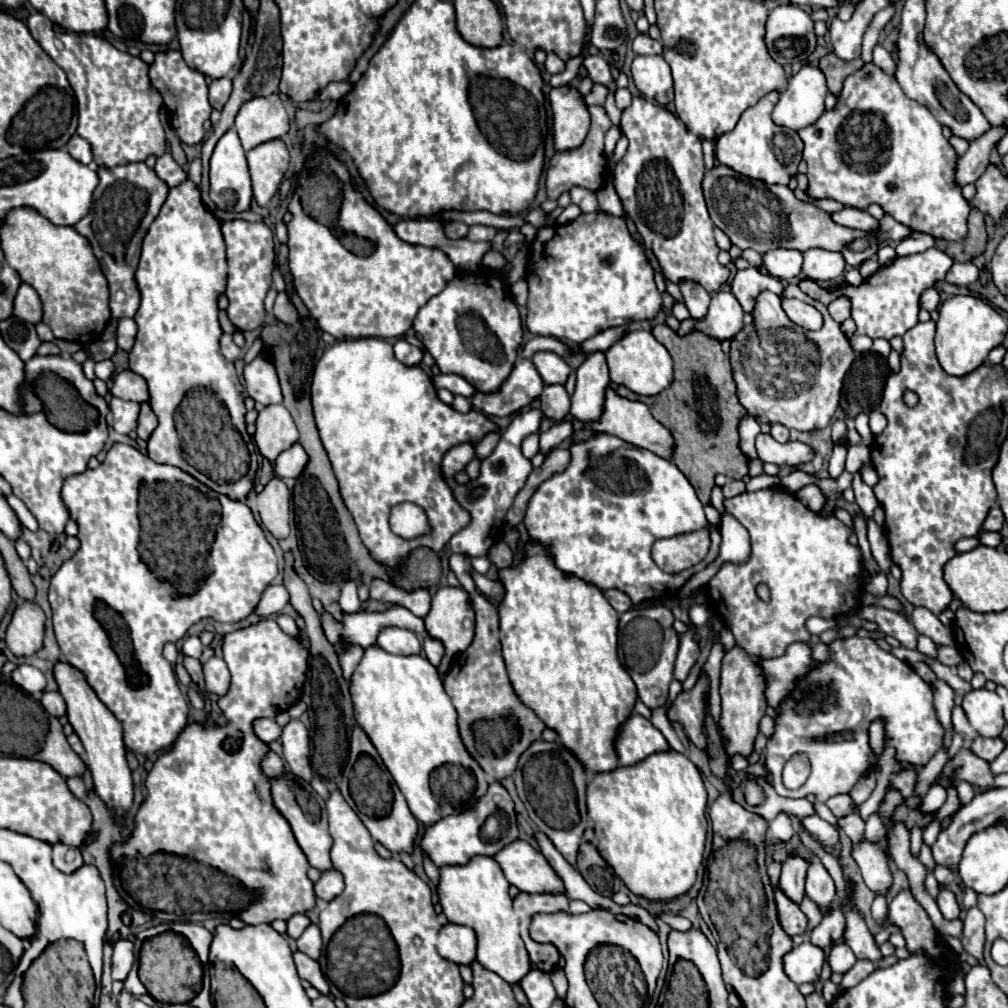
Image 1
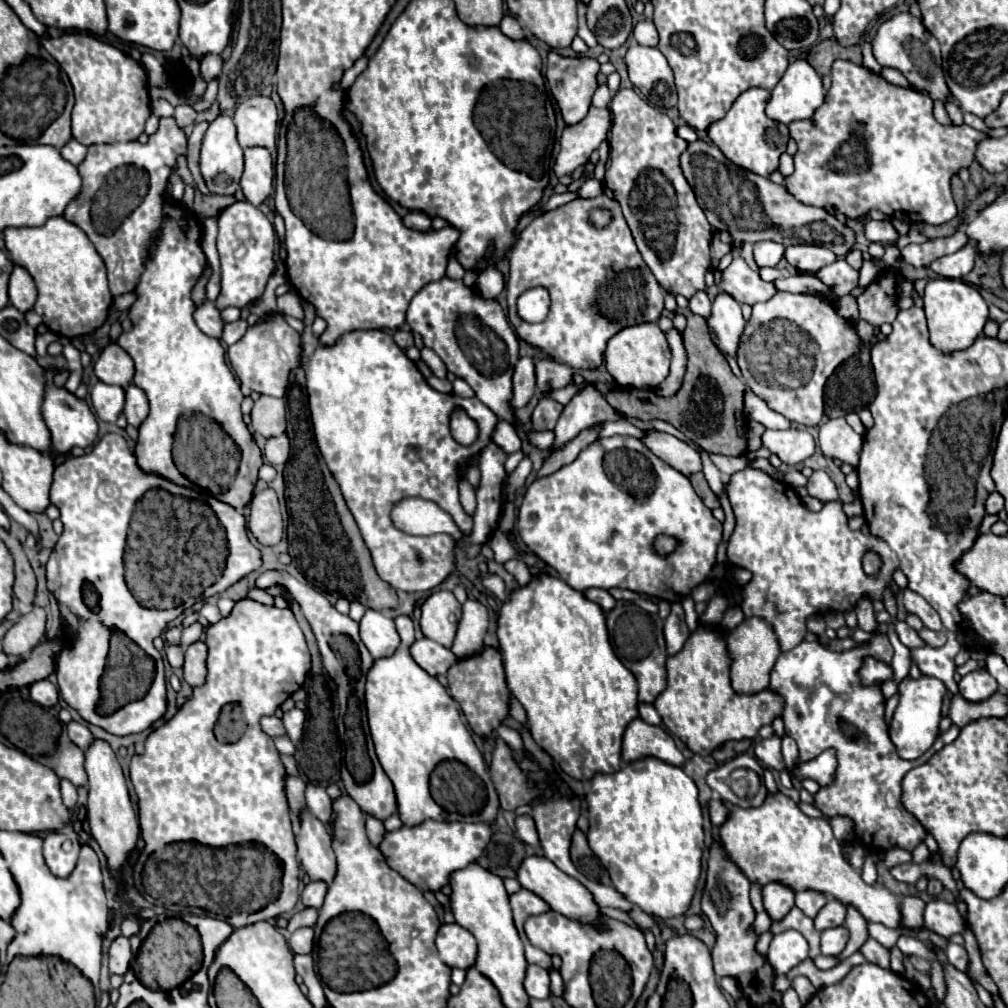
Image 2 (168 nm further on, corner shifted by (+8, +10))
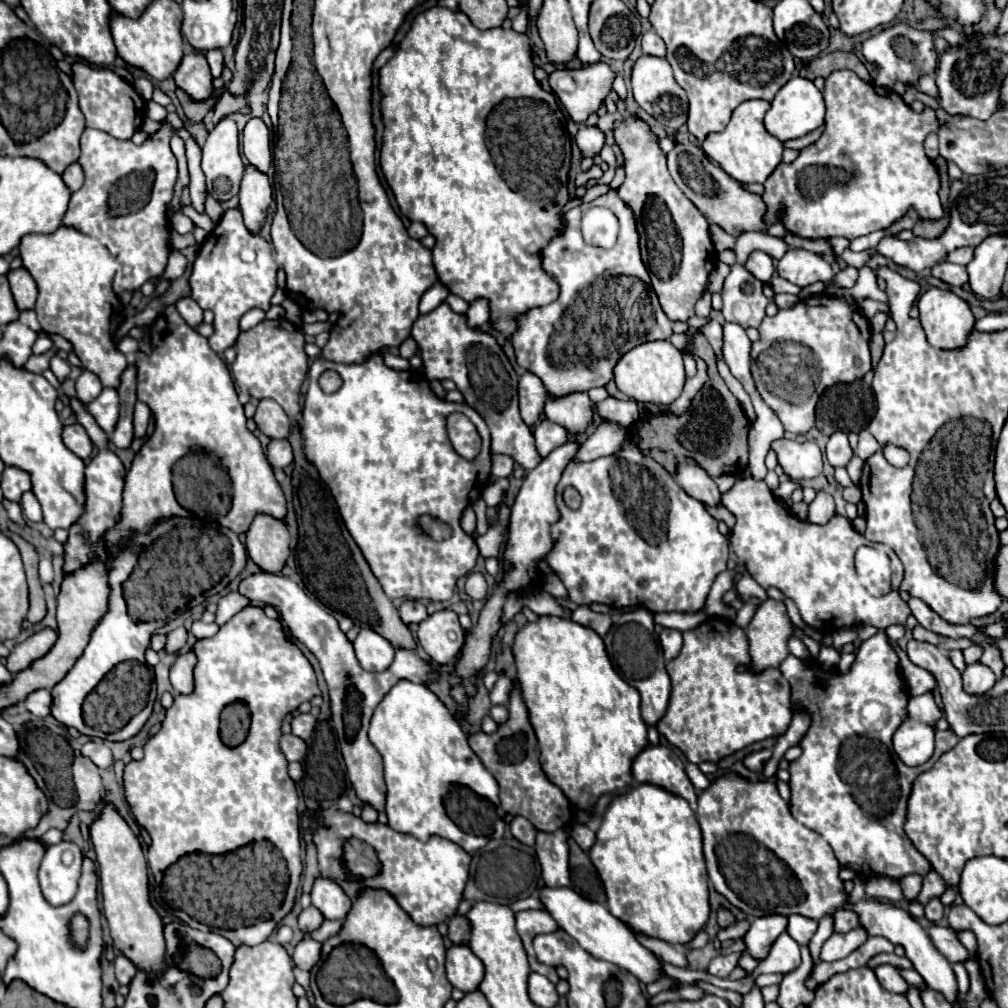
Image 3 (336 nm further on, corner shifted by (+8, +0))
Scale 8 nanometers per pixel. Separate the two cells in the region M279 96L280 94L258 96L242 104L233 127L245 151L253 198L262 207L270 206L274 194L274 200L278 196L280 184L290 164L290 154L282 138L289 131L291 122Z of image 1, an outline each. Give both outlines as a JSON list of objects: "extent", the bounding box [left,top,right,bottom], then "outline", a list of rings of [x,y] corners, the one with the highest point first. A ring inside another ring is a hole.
[{"extent":[233,96,291,151],"outline":[[[258,96],[242,104],[233,130],[236,130],[244,151],[268,140],[282,139],[289,131],[291,122],[279,96]]]},{"extent":[245,139,290,206],"outline":[[[274,139],[245,151],[245,155],[251,176],[253,198],[259,206],[270,206],[271,203],[269,202],[272,200],[272,196],[275,194],[274,200],[278,196],[280,184],[283,181],[284,174],[288,171],[290,164],[288,148],[282,139]]]}]

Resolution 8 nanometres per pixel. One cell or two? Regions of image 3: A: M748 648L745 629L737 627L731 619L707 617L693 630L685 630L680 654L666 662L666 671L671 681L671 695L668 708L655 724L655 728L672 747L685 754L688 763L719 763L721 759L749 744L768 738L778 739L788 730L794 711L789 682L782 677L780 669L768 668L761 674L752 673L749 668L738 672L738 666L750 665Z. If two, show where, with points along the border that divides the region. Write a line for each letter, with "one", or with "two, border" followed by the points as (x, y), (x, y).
A: one

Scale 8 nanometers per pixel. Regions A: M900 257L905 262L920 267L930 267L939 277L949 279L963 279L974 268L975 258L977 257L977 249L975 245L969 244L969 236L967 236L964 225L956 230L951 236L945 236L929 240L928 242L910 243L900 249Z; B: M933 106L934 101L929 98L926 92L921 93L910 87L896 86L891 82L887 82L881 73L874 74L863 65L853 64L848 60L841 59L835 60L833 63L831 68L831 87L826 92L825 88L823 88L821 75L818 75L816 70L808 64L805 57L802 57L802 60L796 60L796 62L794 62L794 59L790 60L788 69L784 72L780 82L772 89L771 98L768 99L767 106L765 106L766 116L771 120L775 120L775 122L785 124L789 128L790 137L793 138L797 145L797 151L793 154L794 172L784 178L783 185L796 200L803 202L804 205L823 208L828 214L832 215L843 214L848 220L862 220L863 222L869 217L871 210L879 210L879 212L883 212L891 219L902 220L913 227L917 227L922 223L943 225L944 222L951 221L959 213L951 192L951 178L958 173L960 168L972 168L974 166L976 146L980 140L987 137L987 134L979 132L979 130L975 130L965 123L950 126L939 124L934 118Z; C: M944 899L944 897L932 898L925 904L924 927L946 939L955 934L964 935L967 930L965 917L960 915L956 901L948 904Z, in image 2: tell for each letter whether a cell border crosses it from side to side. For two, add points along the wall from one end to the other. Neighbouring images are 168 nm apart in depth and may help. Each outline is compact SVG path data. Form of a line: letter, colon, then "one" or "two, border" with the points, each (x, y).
A: two, border (968, 242), (953, 253), (938, 257), (930, 266)
B: two, border (826, 92), (823, 101), (811, 116), (793, 121), (787, 127)
C: one

